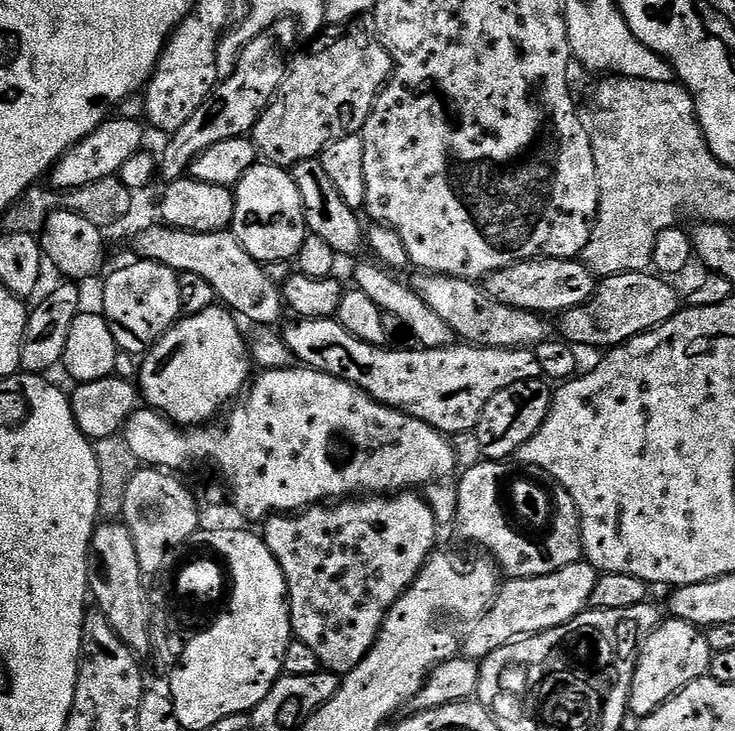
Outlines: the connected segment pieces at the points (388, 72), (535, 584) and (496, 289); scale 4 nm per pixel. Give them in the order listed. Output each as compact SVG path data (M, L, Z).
M349 22L329 27L329 32L318 37L309 46L308 52L291 57L290 67L284 73L284 80L280 83L275 98L250 133L257 153L267 163L285 170L291 169L292 165L303 160L317 159L324 148L338 138L357 135L363 129L366 118L376 104L376 97L392 75L394 65L390 54L380 45L375 35L358 25L359 23Z
M582 558L570 566L562 566L562 570L554 570L554 574L521 580L505 579L499 585L496 598L487 612L469 627L472 629L469 630L468 637L463 637L463 655L481 661L513 640L537 636L539 632L549 632L552 628L570 622L591 605L597 575L598 569Z
M537 258L519 260L517 264L511 264L508 268L491 272L483 281L482 287L506 306L514 306L518 310L527 312L559 314L574 306L582 306L596 291L597 283L597 277L579 259Z

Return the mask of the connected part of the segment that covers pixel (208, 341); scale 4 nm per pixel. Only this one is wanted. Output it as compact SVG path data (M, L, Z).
M223 306L177 320L142 363L138 392L143 403L181 426L215 421L221 415L220 408L227 409L245 391L254 372L248 344L235 325L233 313Z

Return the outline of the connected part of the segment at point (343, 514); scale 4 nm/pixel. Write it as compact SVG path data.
M412 490L371 498L345 498L295 514L277 514L263 521L262 528L266 546L274 554L288 587L288 611L295 639L314 650L321 669L337 674L354 670L366 658L386 614L438 548L435 516L423 495Z

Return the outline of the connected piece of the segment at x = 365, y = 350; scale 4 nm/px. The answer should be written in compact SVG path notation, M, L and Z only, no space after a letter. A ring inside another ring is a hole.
M300 318L295 322L297 324L283 329L282 335L286 346L303 367L342 378L388 408L397 408L399 412L410 414L452 438L460 433L475 433L476 423L486 402L490 402L498 390L506 390L506 386L514 386L514 382L538 380L542 377L542 366L538 366L535 351L527 348L477 348L463 342L453 342L447 348L392 348L393 346L371 344L362 338L356 338L334 318L321 321Z

